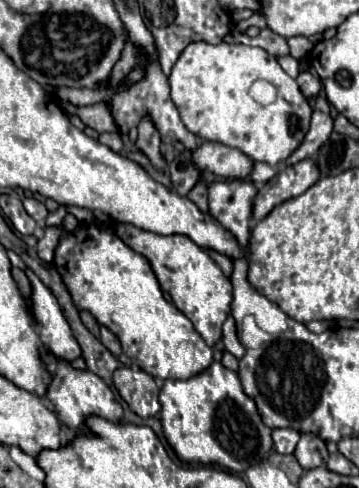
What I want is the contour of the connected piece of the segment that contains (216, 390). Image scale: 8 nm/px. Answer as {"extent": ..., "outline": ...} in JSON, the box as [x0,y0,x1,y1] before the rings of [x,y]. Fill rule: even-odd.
{"extent":[159,360,273,472],"outline":[[[213,360],[207,370],[191,376],[189,380],[165,380],[159,392],[159,402],[163,434],[177,458],[185,464],[219,464],[231,472],[245,472],[249,466],[257,466],[273,450],[271,428],[263,424],[253,398],[243,392],[237,372],[225,368],[221,362]]]}

